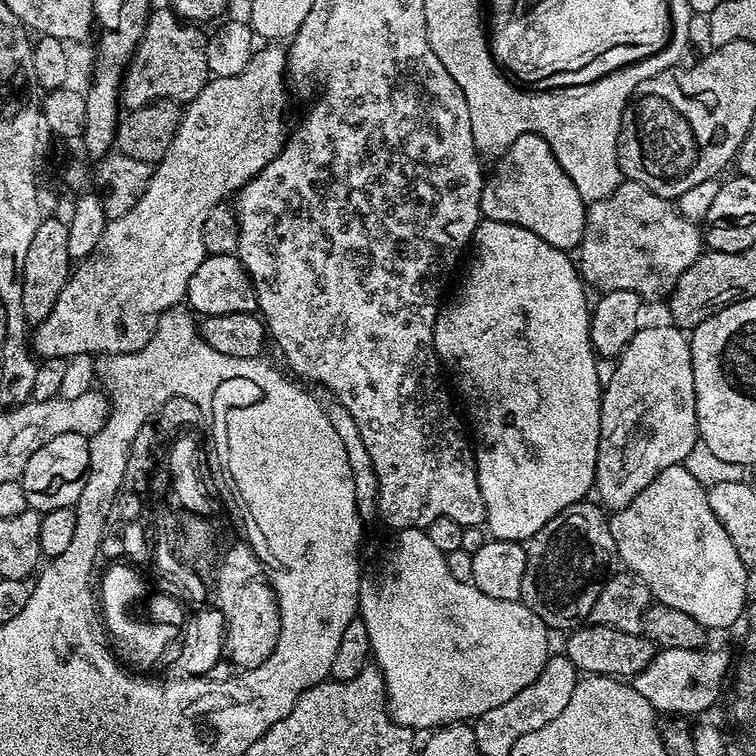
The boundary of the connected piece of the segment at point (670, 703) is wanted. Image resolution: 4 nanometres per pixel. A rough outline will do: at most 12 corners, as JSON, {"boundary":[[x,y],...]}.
{"boundary":[[705,646],[660,648],[630,683],[658,714],[704,712],[730,676]]}

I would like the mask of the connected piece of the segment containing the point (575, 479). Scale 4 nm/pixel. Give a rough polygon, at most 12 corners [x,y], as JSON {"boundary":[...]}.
{"boundary":[[481,219],[434,326],[497,540],[595,485],[602,376],[563,248]]}

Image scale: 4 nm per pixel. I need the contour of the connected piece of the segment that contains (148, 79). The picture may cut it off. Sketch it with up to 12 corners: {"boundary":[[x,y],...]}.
{"boundary":[[183,19],[149,23],[123,85],[129,109],[184,106],[208,85]]}

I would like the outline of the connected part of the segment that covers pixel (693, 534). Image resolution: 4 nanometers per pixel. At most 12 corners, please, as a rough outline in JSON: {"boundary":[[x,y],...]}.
{"boundary":[[683,463],[611,513],[619,563],[706,630],[750,569]]}

